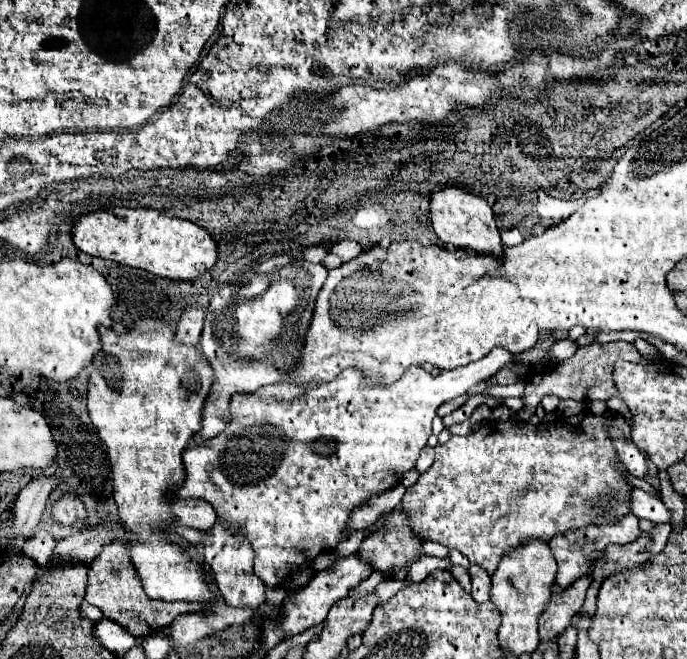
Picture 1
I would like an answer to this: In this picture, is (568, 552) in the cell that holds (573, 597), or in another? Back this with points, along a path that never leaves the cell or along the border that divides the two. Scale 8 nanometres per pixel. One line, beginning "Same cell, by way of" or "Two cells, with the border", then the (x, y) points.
Two cells, with the border (559, 591), (566, 591), (567, 587), (570, 587), (575, 581), (577, 581), (577, 579), (581, 579), (581, 577), (586, 577), (587, 575), (590, 575)

